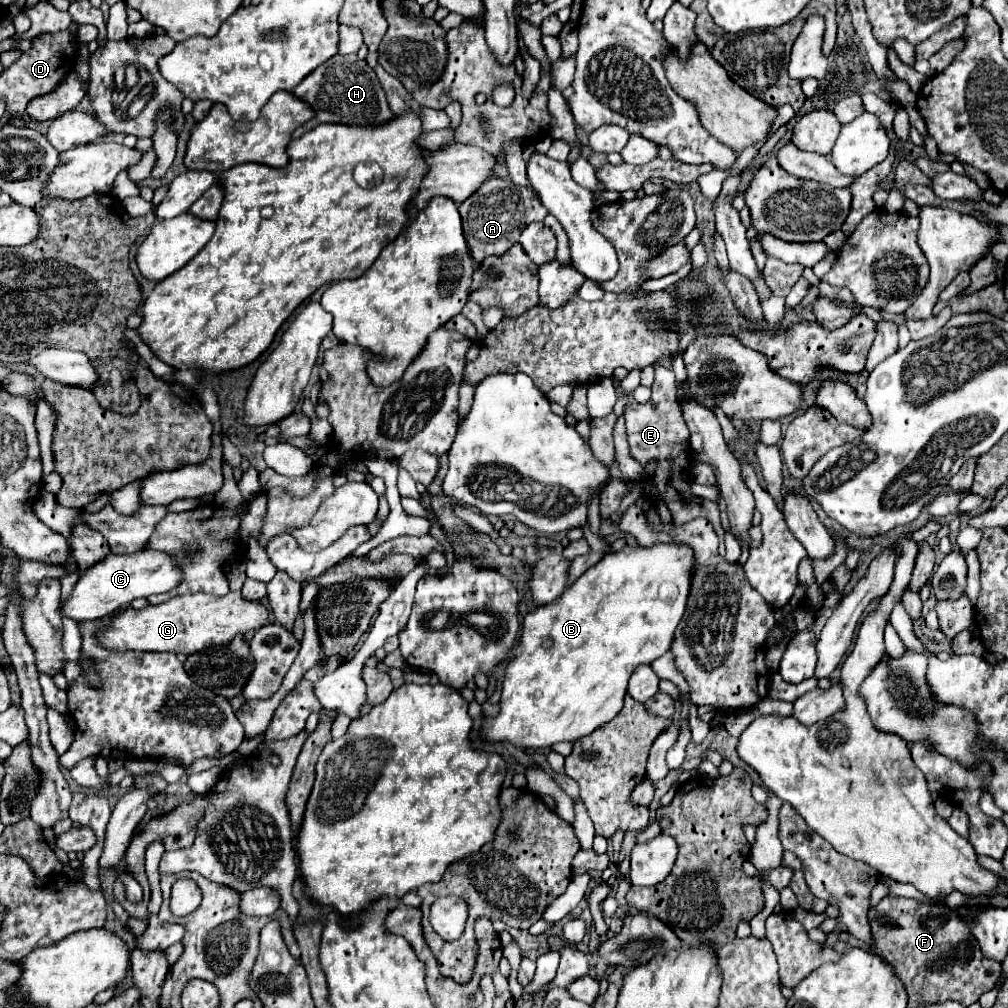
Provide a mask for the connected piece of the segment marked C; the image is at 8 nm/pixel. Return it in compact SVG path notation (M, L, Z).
M143 549L131 555L113 555L109 553L103 561L95 563L91 569L81 573L73 593L63 603L63 611L73 621L99 619L109 615L119 607L129 607L137 597L149 597L155 593L165 593L177 587L183 579L183 569L175 565L173 555L155 549Z

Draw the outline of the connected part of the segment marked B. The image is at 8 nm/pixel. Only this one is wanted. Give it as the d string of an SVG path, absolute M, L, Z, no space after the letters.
M655 543L653 547L631 547L625 545L619 553L607 553L595 567L591 567L587 573L583 573L575 583L571 583L563 595L549 603L549 605L539 605L537 609L529 611L523 619L523 635L519 641L519 647L515 651L515 657L509 661L507 669L505 669L505 679L503 679L503 691L501 691L501 713L497 717L485 717L483 719L483 735L491 741L511 741L517 747L527 747L537 751L539 747L547 747L547 745L555 745L559 741L575 741L583 735L589 735L591 731L595 731L599 725L611 721L617 713L619 707L623 707L623 697L627 693L627 683L631 673L639 667L639 665L651 665L657 657L665 655L675 639L675 629L685 613L687 607L687 599L689 599L689 591L691 591L691 575L695 571L695 555L693 549L685 543Z

